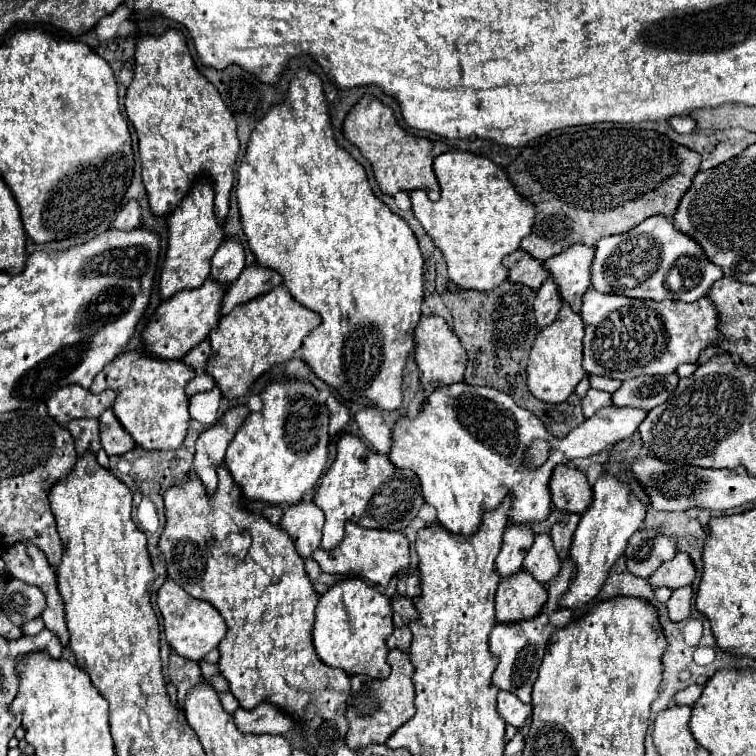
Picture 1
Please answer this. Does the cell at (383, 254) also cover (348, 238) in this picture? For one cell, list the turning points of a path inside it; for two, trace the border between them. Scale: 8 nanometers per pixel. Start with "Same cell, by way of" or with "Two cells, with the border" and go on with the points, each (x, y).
Same cell, by way of (367, 242)

